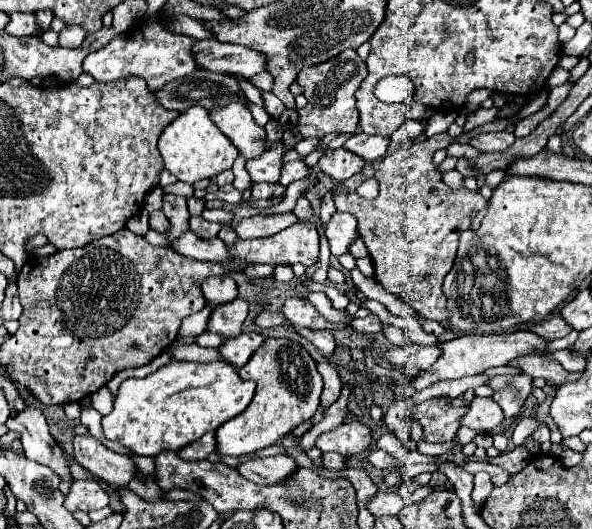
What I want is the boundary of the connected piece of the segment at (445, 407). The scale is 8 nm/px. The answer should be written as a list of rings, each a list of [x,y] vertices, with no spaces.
[[[433,397],[417,405],[411,403],[407,423],[411,425],[411,421],[417,419],[419,425],[423,427],[425,441],[443,443],[455,437],[459,429],[459,421],[465,413],[467,413],[467,407],[451,405],[451,397]]]

